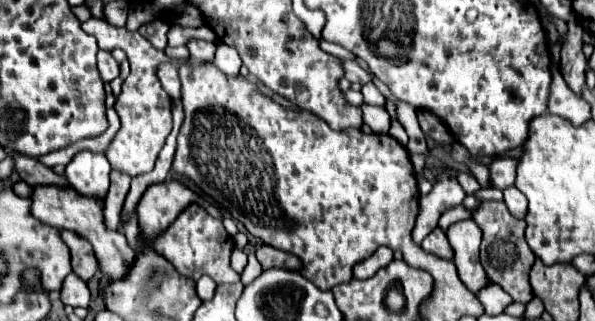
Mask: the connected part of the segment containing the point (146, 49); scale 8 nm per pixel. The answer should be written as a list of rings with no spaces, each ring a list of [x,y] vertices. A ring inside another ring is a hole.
[[[91,18],[91,20],[83,22],[81,28],[87,34],[91,34],[91,36],[97,38],[101,50],[121,48],[127,54],[127,60],[131,64],[131,74],[123,82],[123,90],[117,96],[117,104],[115,104],[115,110],[117,110],[117,114],[121,118],[121,130],[117,132],[115,140],[111,142],[111,146],[107,150],[107,160],[109,160],[109,164],[111,164],[113,170],[129,174],[131,178],[139,176],[139,174],[147,174],[149,170],[153,170],[157,154],[161,152],[161,148],[165,144],[165,138],[169,136],[169,130],[173,128],[171,98],[163,90],[163,86],[161,86],[161,82],[157,78],[157,68],[159,68],[161,62],[189,64],[189,58],[173,60],[163,50],[157,50],[139,32],[129,32],[127,28],[111,26],[105,20],[99,20],[99,18]]]

